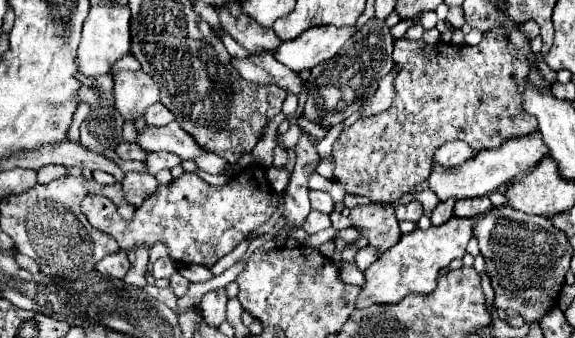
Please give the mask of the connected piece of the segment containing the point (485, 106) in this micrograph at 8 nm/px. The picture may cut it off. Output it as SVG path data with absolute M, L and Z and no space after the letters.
M494 26L490 32L484 34L484 38L480 40L480 44L476 46L456 46L456 44L426 44L424 40L416 40L416 42L410 42L410 40L396 40L396 46L394 46L394 64L400 66L400 74L396 76L396 98L392 102L392 106L388 110L384 110L382 114L374 114L374 116L368 116L368 118L360 118L358 122L354 122L350 128L344 128L338 136L338 140L334 142L332 157L334 159L335 169L333 176L335 181L340 182L348 194L358 194L358 196L366 196L370 198L372 202L398 202L404 194L412 192L414 186L418 186L420 182L424 182L430 174L430 160L432 160L432 154L448 140L464 140L472 150L482 150L482 148L498 148L504 140L508 138L516 138L516 136L524 136L524 134L530 134L534 130L538 130L536 126L536 118L532 118L530 114L524 114L524 108L520 104L520 94L524 92L524 86L526 86L526 76L528 76L528 58L524 52L512 48L508 44L508 30L504 26Z

